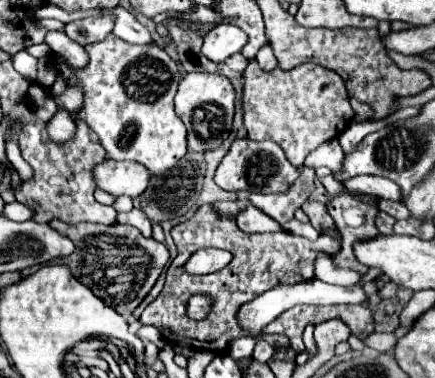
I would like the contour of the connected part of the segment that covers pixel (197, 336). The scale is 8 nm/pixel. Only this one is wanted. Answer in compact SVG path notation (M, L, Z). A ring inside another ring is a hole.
M201 206L197 214L175 226L171 236L177 244L177 258L171 262L167 270L167 280L163 292L157 296L149 308L143 310L141 324L157 326L163 338L171 344L175 342L209 342L213 344L211 352L227 352L229 344L241 336L249 336L241 326L237 326L237 312L243 304L251 302L255 296L271 290L277 284L297 284L315 278L315 258L319 252L327 256L335 256L341 250L341 236L321 234L315 242L287 234L287 232L273 232L273 234L247 234L239 230L235 216L221 216L213 210L213 206ZM199 248L225 248L233 254L233 260L219 272L205 275L193 275L185 272L185 262L195 254ZM195 292L205 292L213 296L213 310L205 320L191 320L185 314L187 300Z

